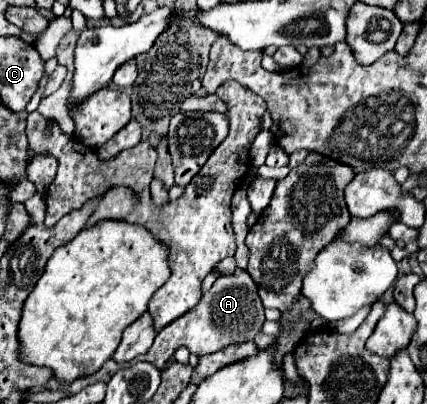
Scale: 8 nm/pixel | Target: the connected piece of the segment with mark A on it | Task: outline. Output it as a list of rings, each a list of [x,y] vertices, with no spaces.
[[[237,268],[229,276],[219,276],[211,290],[207,290],[201,298],[201,302],[183,314],[181,318],[173,320],[173,324],[165,326],[157,336],[149,352],[139,356],[139,362],[149,362],[155,368],[163,370],[165,364],[171,360],[177,348],[185,346],[191,354],[195,356],[207,356],[213,352],[219,352],[227,348],[229,344],[239,344],[239,342],[249,342],[255,338],[255,334],[261,330],[265,322],[265,310],[261,304],[261,298],[257,294],[257,284],[253,278]]]

